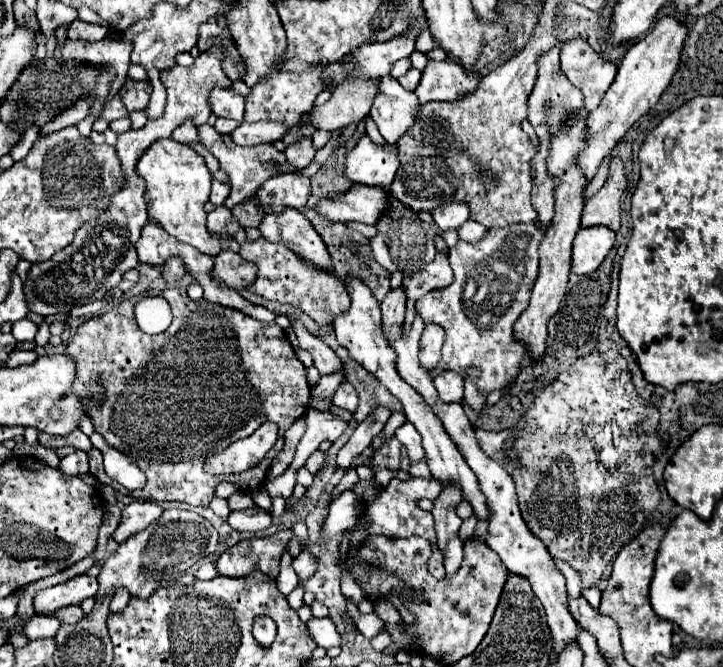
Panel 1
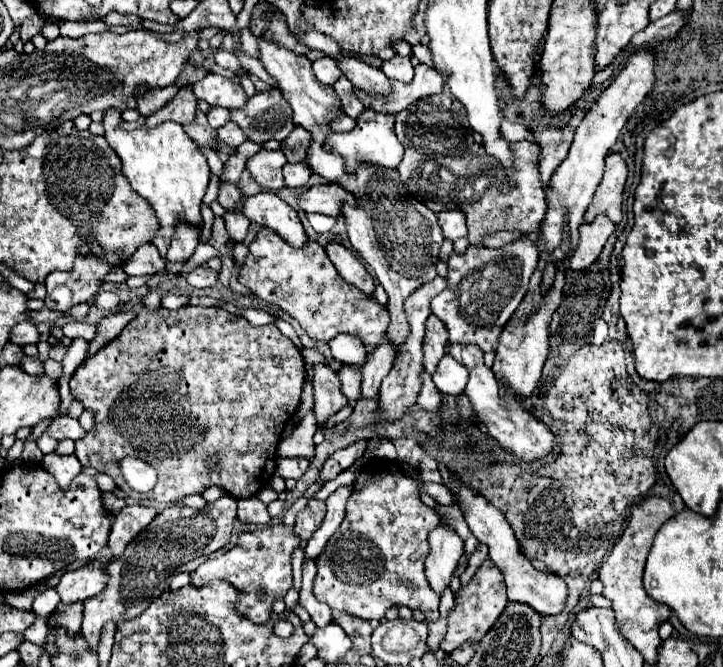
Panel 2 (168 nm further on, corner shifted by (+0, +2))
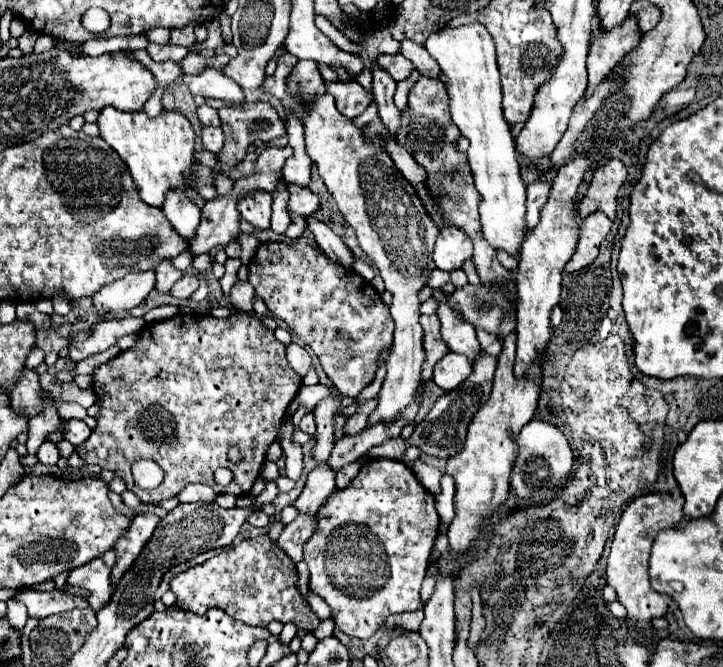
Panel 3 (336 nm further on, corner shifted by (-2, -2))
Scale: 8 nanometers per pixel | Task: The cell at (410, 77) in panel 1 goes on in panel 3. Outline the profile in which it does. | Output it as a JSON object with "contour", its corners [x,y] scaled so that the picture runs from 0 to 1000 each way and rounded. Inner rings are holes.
{"contour":[[[549,79],[549,82],[527,82],[527,85],[521,85],[521,91],[544,112],[546,121],[563,118],[566,109],[571,106],[571,94],[566,88],[560,88],[555,79]]]}

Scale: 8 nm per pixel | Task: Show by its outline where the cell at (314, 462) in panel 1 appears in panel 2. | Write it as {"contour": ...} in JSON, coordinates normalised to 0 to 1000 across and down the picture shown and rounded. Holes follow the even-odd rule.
{"contour":[[[425,619],[408,637],[405,655],[389,655],[389,658],[402,658],[402,661],[386,661],[383,685],[425,685],[430,691],[433,676],[436,676],[436,664],[433,664],[436,646],[438,646],[436,625],[430,619]]]}

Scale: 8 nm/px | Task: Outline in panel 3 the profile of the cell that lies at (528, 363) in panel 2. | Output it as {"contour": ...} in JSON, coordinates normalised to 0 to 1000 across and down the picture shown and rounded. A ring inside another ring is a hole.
{"contour":[[[712,499],[696,505],[696,526],[690,532],[682,583],[671,607],[654,622],[646,646],[646,658],[638,676],[632,676],[618,691],[618,712],[627,715],[632,739],[629,739],[629,775],[621,790],[621,817],[627,826],[640,829],[651,811],[663,802],[671,778],[687,766],[687,760],[701,748],[704,739],[704,712],[707,697],[715,682],[712,664],[704,655],[704,646],[715,649],[726,634],[740,625],[743,598],[748,589],[748,541],[740,538],[737,550],[723,565],[712,565]]]}

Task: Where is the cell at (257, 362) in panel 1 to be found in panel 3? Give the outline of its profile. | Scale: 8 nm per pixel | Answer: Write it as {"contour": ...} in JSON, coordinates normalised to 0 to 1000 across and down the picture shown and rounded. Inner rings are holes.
{"contour":[[[248,469],[237,478],[228,478],[213,484],[213,489],[198,490],[198,496],[192,499],[192,508],[189,514],[165,529],[162,535],[156,535],[154,541],[142,544],[140,550],[134,550],[126,562],[129,568],[129,586],[134,592],[134,601],[131,607],[137,610],[137,622],[134,622],[134,640],[129,643],[129,649],[123,652],[120,661],[115,661],[109,670],[107,670],[107,682],[118,691],[118,694],[131,694],[137,697],[140,703],[148,703],[148,706],[156,706],[162,715],[167,715],[178,733],[178,700],[184,691],[189,688],[212,688],[223,697],[223,703],[228,706],[228,718],[225,724],[212,733],[212,736],[189,736],[187,742],[203,754],[203,757],[220,757],[223,751],[228,748],[237,748],[237,745],[245,745],[250,739],[253,730],[259,730],[261,724],[286,724],[297,733],[297,739],[320,739],[325,745],[339,745],[344,742],[344,736],[350,733],[355,715],[361,712],[361,700],[364,700],[364,691],[369,685],[369,673],[372,667],[383,658],[383,649],[386,649],[386,640],[391,634],[391,625],[397,619],[397,610],[402,607],[402,601],[408,598],[414,580],[416,580],[416,565],[402,553],[400,541],[397,541],[397,520],[383,511],[380,499],[375,493],[369,493],[364,484],[358,484],[355,478],[347,478],[342,469],[322,469],[320,475],[314,478],[297,478],[292,472],[272,472],[272,469]],[[317,670],[325,670],[331,673],[333,679],[333,691],[331,694],[320,694],[314,688],[314,676]],[[300,700],[317,700],[322,709],[325,709],[325,718],[314,727],[314,730],[303,730],[297,721],[295,721],[295,706]]]}

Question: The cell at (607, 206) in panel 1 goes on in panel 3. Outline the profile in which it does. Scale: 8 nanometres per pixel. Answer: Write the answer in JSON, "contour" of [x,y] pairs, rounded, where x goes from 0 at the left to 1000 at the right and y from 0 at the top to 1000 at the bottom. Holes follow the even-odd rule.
{"contour":[[[842,238],[828,250],[815,274],[812,289],[801,304],[804,328],[812,328],[823,316],[834,316],[845,331],[853,325],[853,289],[867,268],[867,253],[862,241]]]}

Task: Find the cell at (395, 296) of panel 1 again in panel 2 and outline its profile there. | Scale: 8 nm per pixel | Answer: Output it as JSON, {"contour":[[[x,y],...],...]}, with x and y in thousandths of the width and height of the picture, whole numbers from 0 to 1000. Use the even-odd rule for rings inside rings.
{"contour":[[[535,508],[516,526],[516,532],[502,547],[502,586],[499,598],[516,598],[524,589],[530,565],[541,556],[546,538],[546,526]]]}

